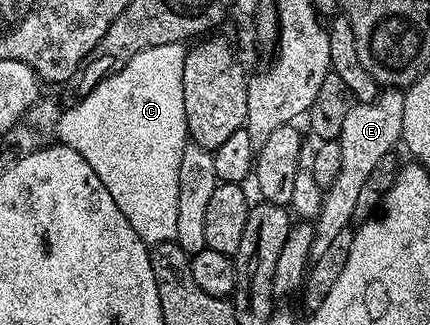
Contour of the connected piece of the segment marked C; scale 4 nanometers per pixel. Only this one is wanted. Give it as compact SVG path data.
M181 42L142 50L79 101L69 104L54 126L59 144L69 145L94 167L94 175L102 179L114 203L118 203L118 211L126 215L130 227L150 247L175 241L178 235L178 163L182 163L182 151L190 143L186 103L182 99L185 52Z

